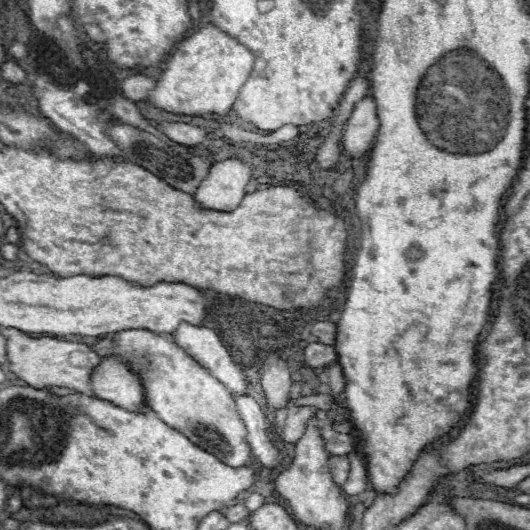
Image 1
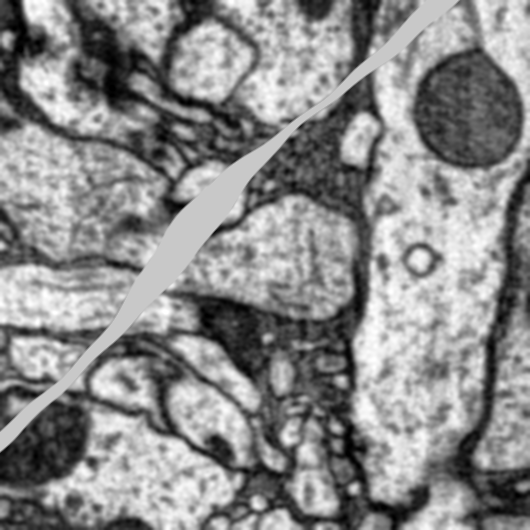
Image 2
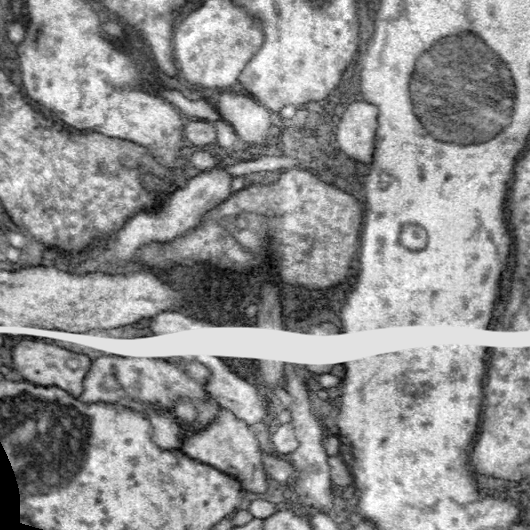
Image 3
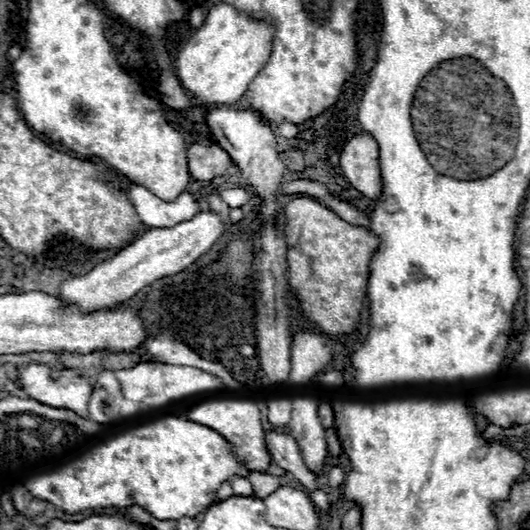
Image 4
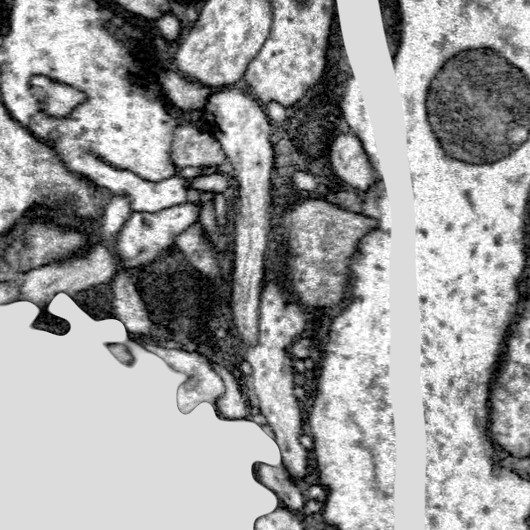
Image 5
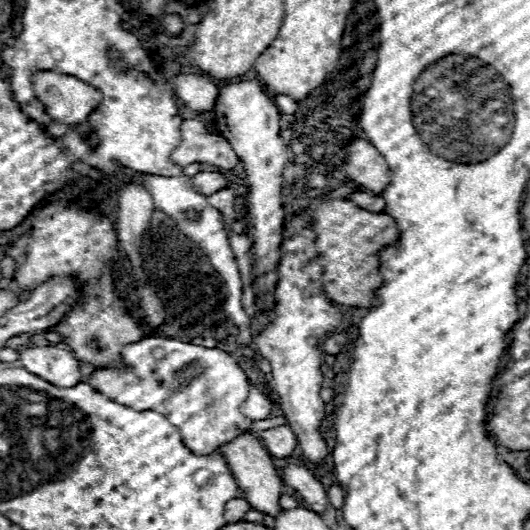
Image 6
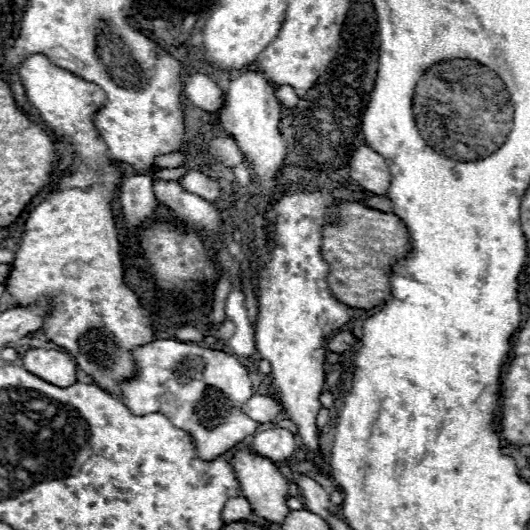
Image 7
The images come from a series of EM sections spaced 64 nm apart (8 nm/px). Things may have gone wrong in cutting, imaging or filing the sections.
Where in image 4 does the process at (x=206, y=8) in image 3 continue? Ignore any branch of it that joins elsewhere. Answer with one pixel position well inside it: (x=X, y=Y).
(x=228, y=49)

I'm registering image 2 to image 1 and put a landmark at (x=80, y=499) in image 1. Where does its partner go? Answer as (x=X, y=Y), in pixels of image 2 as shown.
(x=85, y=504)

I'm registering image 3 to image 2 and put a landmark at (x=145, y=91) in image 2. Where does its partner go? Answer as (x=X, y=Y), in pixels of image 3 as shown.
(x=152, y=84)

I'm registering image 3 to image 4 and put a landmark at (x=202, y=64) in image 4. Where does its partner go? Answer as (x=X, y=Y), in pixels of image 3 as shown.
(x=200, y=42)

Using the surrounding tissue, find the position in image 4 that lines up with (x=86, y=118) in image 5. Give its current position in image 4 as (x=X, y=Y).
(x=100, y=129)

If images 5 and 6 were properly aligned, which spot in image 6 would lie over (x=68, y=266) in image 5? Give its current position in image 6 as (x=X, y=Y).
(x=88, y=265)

